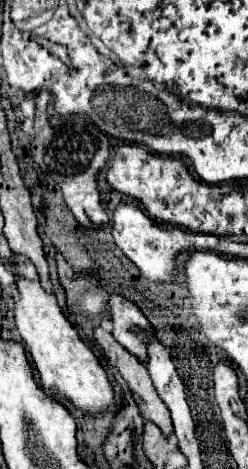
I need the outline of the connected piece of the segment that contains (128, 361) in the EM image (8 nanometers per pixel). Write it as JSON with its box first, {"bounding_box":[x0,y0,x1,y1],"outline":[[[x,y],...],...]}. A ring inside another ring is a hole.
{"bounding_box":[94,326,172,436],"outline":[[[102,326],[94,330],[94,340],[102,346],[108,362],[116,366],[122,374],[122,378],[128,382],[132,396],[140,408],[140,414],[144,420],[152,420],[166,436],[172,434],[172,420],[166,404],[156,394],[156,388],[152,386],[152,380],[148,376],[148,370],[144,364],[132,356],[124,346],[120,346],[110,332],[106,332]]]}

